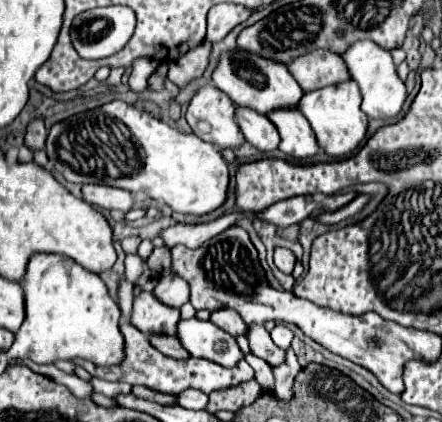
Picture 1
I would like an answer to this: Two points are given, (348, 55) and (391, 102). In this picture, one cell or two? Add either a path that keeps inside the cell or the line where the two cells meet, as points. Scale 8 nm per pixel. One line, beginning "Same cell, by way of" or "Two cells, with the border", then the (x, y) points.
Same cell, by way of (383, 94)

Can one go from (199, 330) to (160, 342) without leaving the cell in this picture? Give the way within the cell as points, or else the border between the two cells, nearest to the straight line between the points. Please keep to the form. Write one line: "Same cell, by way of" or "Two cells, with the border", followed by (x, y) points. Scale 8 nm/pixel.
Two cells, with the border (175, 336), (191, 356)

